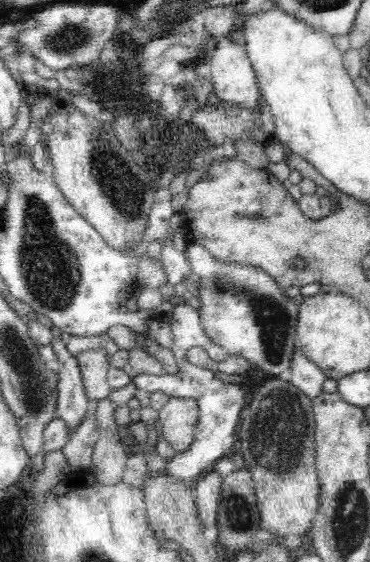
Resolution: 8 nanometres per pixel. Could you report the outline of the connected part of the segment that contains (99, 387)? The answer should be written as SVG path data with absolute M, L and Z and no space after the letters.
M106 348L88 349L77 355L84 389L90 401L98 401L108 398L113 391L108 384L106 374L110 367L110 358L107 360Z

